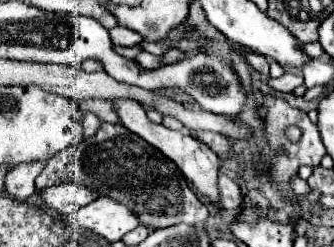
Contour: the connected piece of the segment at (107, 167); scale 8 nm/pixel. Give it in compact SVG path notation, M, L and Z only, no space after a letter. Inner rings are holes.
M103 123L93 137L85 139L83 143L69 145L61 153L53 155L47 161L43 173L35 179L35 187L45 189L63 181L83 183L101 195L109 195L125 203L137 213L141 223L149 225L151 229L163 229L181 221L189 225L203 225L209 217L207 207L187 187L187 181L179 173L177 165L119 123ZM147 173L151 173L151 183L141 181Z

